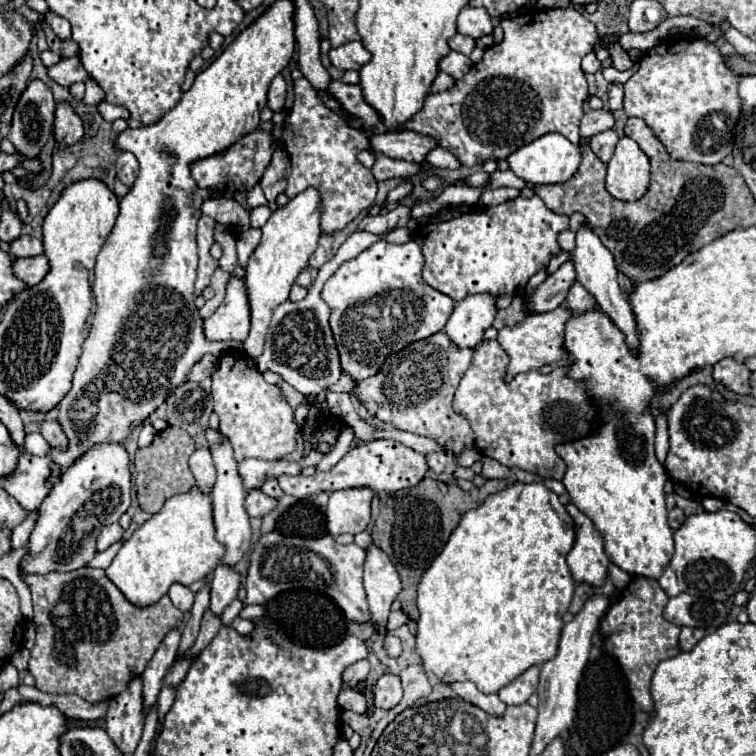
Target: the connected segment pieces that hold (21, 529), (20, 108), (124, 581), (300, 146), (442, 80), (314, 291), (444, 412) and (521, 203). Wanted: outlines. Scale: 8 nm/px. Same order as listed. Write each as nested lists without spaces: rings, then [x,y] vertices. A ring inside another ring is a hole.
[[[34,510],[28,514],[28,518],[24,522],[20,522],[14,532],[12,532],[12,548],[24,548],[30,540],[30,534],[36,526],[36,520],[40,518],[40,510]]]
[[[32,80],[24,90],[12,118],[12,130],[8,140],[26,158],[36,158],[50,138],[50,128],[54,122],[56,100],[52,90],[42,80]]]
[[[192,488],[188,494],[170,498],[158,514],[132,534],[106,568],[106,576],[128,602],[146,608],[166,596],[172,584],[190,586],[192,582],[202,580],[208,572],[214,572],[222,556],[224,546],[214,538],[210,494]]]
[[[300,78],[294,82],[294,104],[282,122],[282,148],[290,156],[292,164],[286,196],[292,200],[306,188],[316,188],[322,198],[322,234],[334,234],[374,204],[378,182],[374,180],[372,172],[358,162],[356,156],[358,152],[368,150],[370,138],[382,134],[384,130],[378,114],[374,114],[374,110],[362,102],[362,90],[358,84],[352,86],[332,80],[326,92],[338,100],[342,112],[348,118],[360,122],[360,128],[354,128],[346,118],[342,118],[342,114],[330,110],[320,98],[320,92],[306,78]]]
[[[440,72],[440,74],[438,74],[438,78],[434,80],[432,92],[446,92],[446,90],[452,90],[454,86],[456,86],[456,80],[454,80],[450,74]]]
[[[354,232],[338,248],[336,256],[318,270],[318,278],[314,280],[314,286],[308,288],[308,296],[304,300],[282,302],[274,310],[274,316],[272,316],[272,322],[270,322],[270,328],[266,334],[266,348],[264,348],[262,356],[260,358],[248,358],[248,366],[252,370],[256,370],[260,374],[264,374],[268,370],[274,374],[280,374],[282,380],[286,380],[290,386],[294,386],[304,396],[318,394],[318,392],[326,390],[328,386],[332,386],[334,382],[338,382],[338,378],[342,376],[342,370],[338,366],[338,352],[336,352],[336,344],[332,338],[332,330],[328,326],[330,308],[320,298],[320,290],[322,290],[324,282],[336,272],[336,268],[342,262],[356,258],[362,250],[372,246],[376,240],[380,240],[380,236],[366,234],[366,232]],[[326,340],[328,340],[328,350],[326,350]]]
[[[444,332],[418,340],[398,354],[392,354],[380,372],[372,378],[356,384],[356,394],[364,406],[380,420],[394,424],[400,430],[408,430],[426,438],[432,438],[460,454],[462,448],[474,444],[474,432],[470,422],[452,408],[454,392],[470,366],[470,348],[458,348]]]
[[[514,198],[510,202],[492,206],[482,212],[470,212],[462,214],[458,218],[446,220],[446,222],[430,222],[416,230],[414,240],[418,242],[426,264],[422,278],[426,284],[436,288],[438,292],[450,296],[454,302],[464,300],[466,296],[488,292],[488,294],[510,294],[516,288],[524,286],[532,274],[546,268],[550,258],[560,252],[560,246],[556,242],[556,236],[568,228],[568,216],[554,214],[552,210],[546,208],[546,204],[538,198]]]

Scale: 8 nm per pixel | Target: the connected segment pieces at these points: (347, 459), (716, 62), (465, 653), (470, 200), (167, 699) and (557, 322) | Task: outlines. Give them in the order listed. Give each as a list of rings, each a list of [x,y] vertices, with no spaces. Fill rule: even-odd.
[[[372,440],[368,444],[352,448],[330,472],[316,472],[310,478],[302,474],[280,476],[278,484],[286,494],[296,496],[296,498],[314,496],[324,490],[334,492],[334,490],[344,490],[344,488],[370,488],[370,490],[376,490],[378,494],[382,492],[394,494],[398,490],[416,486],[428,476],[430,476],[430,466],[426,462],[426,454],[420,454],[396,440]]]
[[[700,36],[678,42],[662,42],[644,54],[640,70],[624,84],[624,112],[628,116],[642,118],[666,146],[670,158],[714,166],[720,164],[734,148],[734,126],[740,114],[736,86],[738,76],[724,64],[716,44],[710,44]]]
[[[514,482],[510,488],[488,496],[476,510],[470,510],[462,516],[458,528],[454,530],[454,534],[450,536],[450,542],[446,542],[442,554],[438,554],[438,558],[432,562],[432,566],[422,574],[420,582],[418,582],[418,610],[420,610],[420,618],[418,618],[418,634],[416,634],[416,654],[420,656],[420,664],[424,672],[434,674],[442,684],[450,686],[454,682],[474,682],[476,688],[484,694],[496,694],[500,688],[508,686],[510,682],[514,682],[522,672],[526,672],[530,666],[536,664],[544,664],[550,658],[554,658],[554,650],[558,646],[558,638],[562,632],[562,616],[564,612],[568,612],[572,594],[574,594],[574,578],[570,574],[570,568],[566,564],[566,554],[570,552],[574,544],[574,530],[570,526],[570,516],[564,508],[564,504],[558,500],[558,496],[554,492],[550,492],[544,484],[534,482],[534,484],[520,484]]]
[[[448,186],[438,198],[426,202],[426,204],[418,204],[412,210],[412,218],[420,218],[420,216],[434,216],[440,208],[446,206],[462,206],[462,204],[476,204],[480,194],[484,188],[472,188],[472,186]]]
[[[164,686],[162,688],[162,692],[160,692],[160,696],[158,696],[158,702],[156,702],[156,706],[158,706],[158,722],[162,722],[164,720],[164,716],[166,716],[166,712],[170,710],[170,706],[172,706],[172,702],[174,702],[174,690],[172,688],[168,688],[168,686]]]
[[[560,306],[560,308],[556,308],[552,312],[544,312],[544,314],[528,314],[516,326],[502,328],[498,332],[498,344],[502,346],[502,350],[510,358],[504,380],[510,382],[516,374],[538,370],[538,368],[546,366],[546,364],[562,364],[562,362],[566,362],[568,354],[566,354],[566,350],[562,350],[562,334],[564,334],[564,324],[566,324],[566,320],[570,316],[572,316],[572,312]]]

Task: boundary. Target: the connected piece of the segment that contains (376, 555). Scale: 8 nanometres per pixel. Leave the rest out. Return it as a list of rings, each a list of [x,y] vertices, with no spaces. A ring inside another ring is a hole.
[[[374,544],[366,552],[364,566],[364,588],[368,594],[370,606],[370,622],[378,634],[386,632],[386,622],[390,614],[390,606],[402,590],[400,576],[390,562],[390,558],[378,550]]]

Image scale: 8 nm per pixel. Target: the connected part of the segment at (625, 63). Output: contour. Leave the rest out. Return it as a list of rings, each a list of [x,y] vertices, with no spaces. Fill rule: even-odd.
[[[612,44],[612,46],[608,48],[608,52],[610,52],[610,56],[612,56],[612,66],[614,66],[616,70],[624,72],[624,70],[630,70],[630,68],[632,68],[632,60],[628,58],[626,50],[622,50],[618,44]]]

